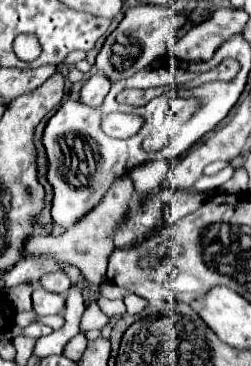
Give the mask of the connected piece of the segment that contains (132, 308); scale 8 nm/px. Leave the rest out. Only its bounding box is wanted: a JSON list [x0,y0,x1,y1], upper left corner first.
[124,294,147,315]

